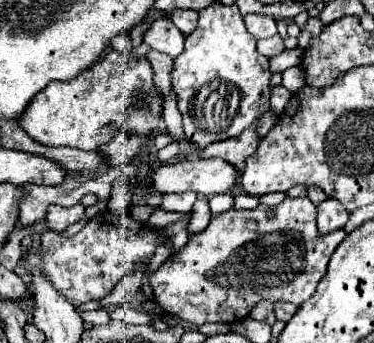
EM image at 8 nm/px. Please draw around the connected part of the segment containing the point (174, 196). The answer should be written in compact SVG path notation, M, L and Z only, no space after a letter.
M185 191L185 193L171 193L171 195L163 195L161 199L161 209L167 211L179 211L179 213L189 213L193 209L197 195L193 191Z

